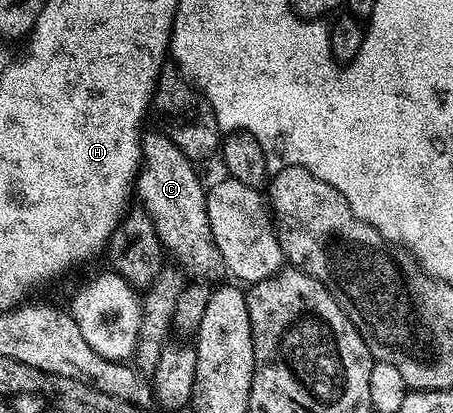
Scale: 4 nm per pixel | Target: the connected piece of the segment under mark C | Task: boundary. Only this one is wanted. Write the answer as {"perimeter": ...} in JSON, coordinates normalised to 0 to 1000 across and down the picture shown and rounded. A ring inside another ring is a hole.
{"perimeter":[[[369,329],[327,337],[325,380],[316,392],[316,409],[307,421],[307,479],[320,487],[325,518],[338,530],[338,547],[362,603],[384,615],[422,661],[435,668],[442,654],[461,654],[470,634],[486,637],[488,613],[479,605],[479,584],[470,579],[466,542],[461,540],[461,508],[453,499],[455,453],[444,453],[435,421],[426,414],[428,395],[417,385],[386,346]]]}

